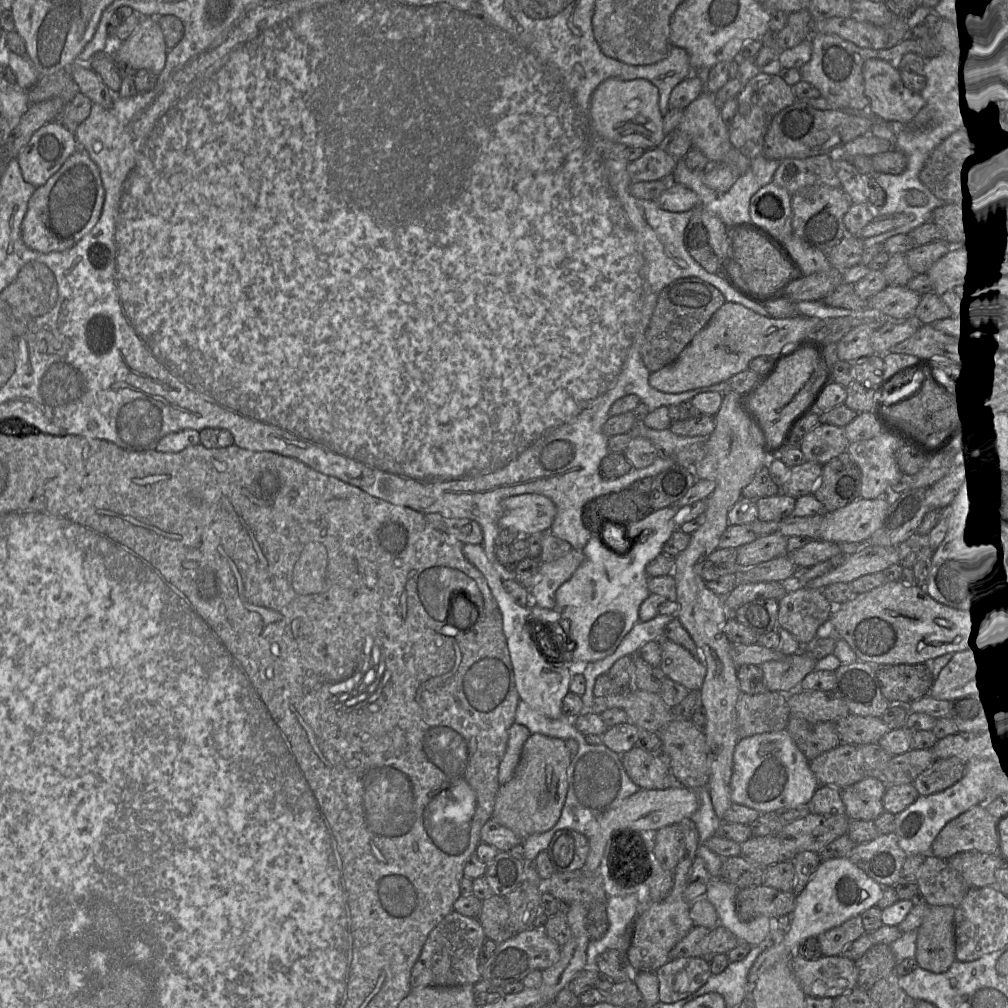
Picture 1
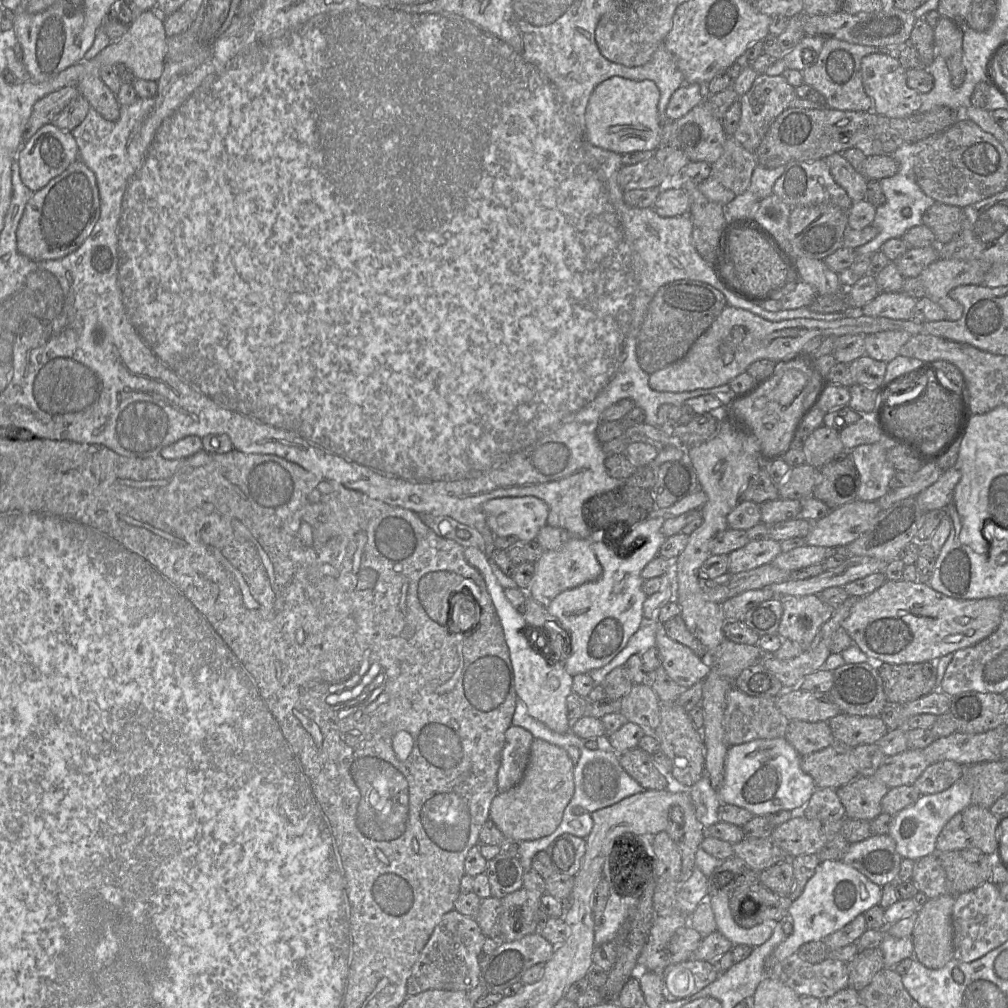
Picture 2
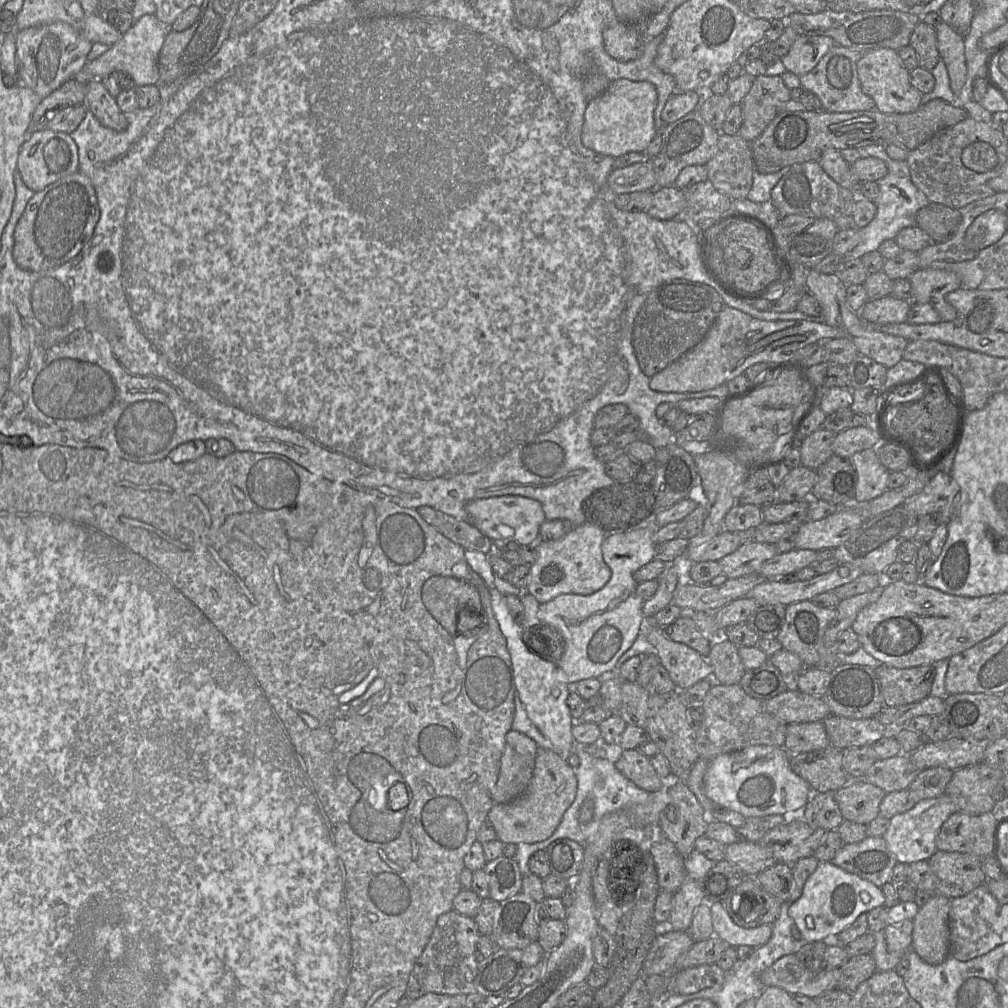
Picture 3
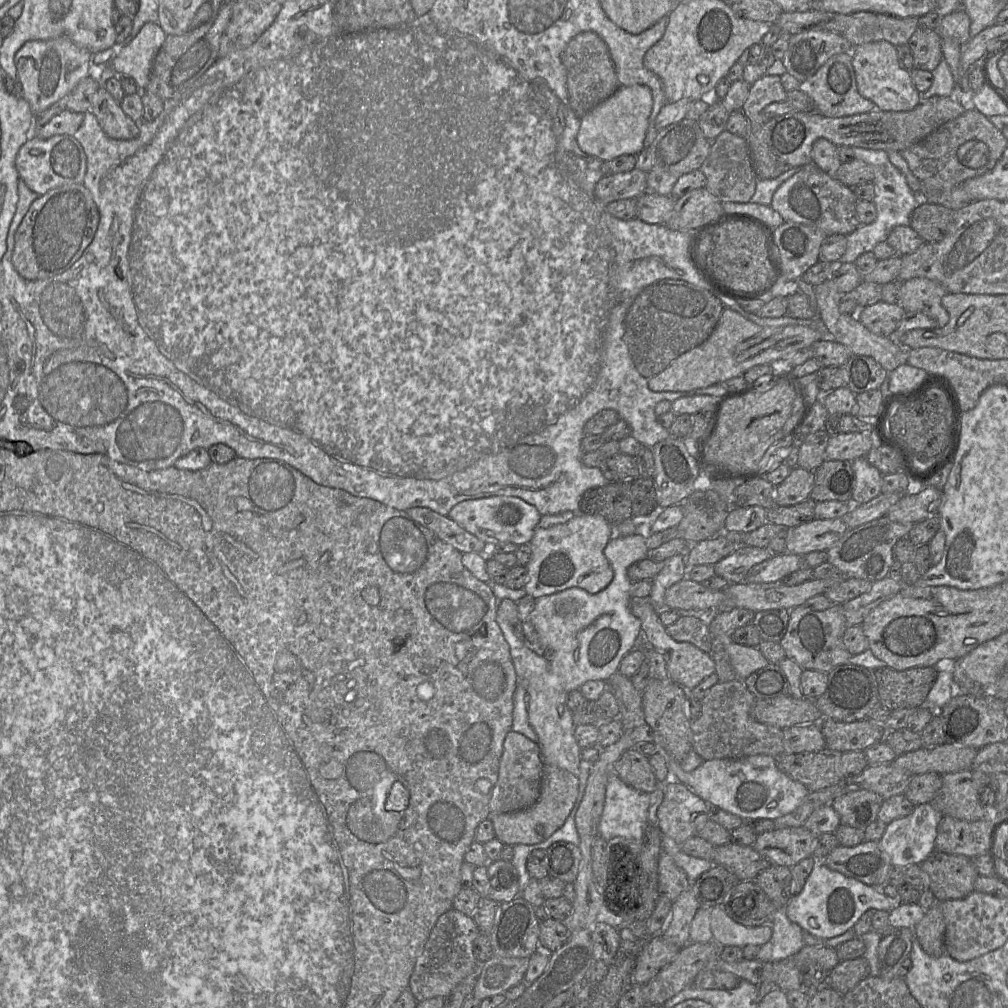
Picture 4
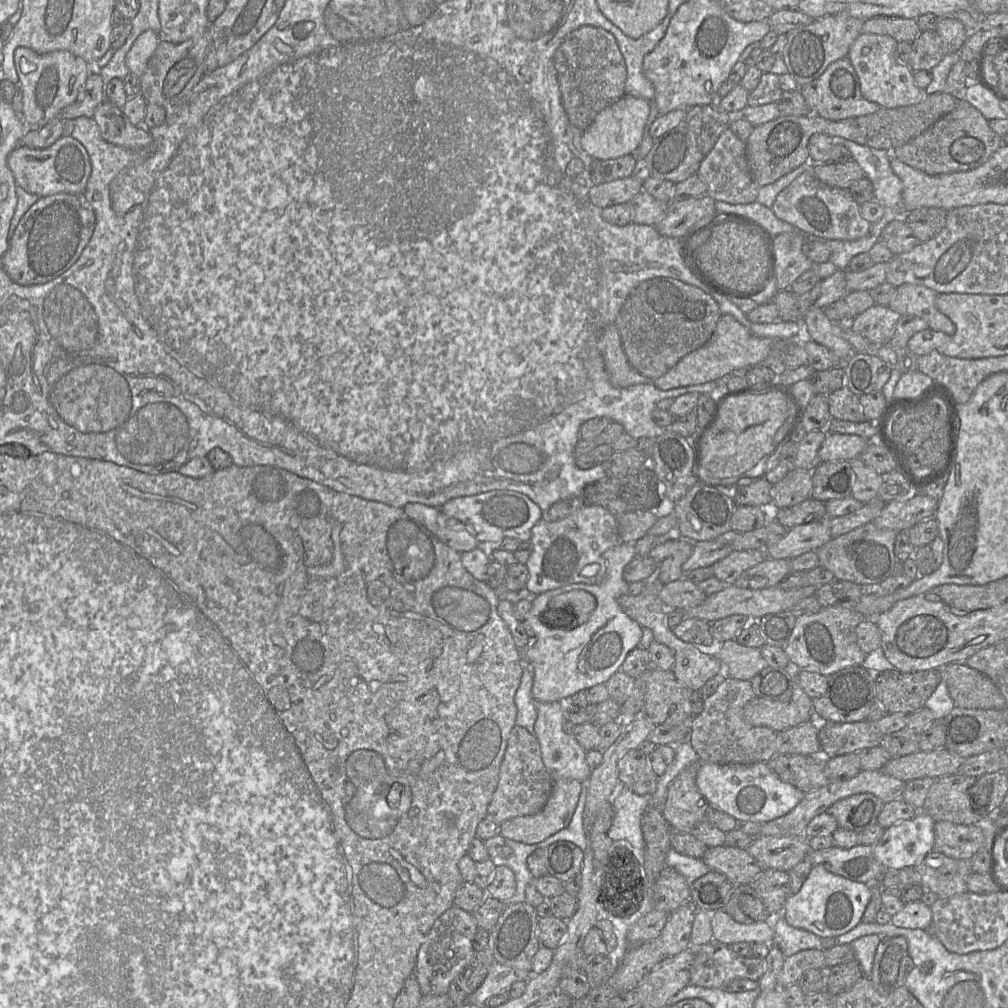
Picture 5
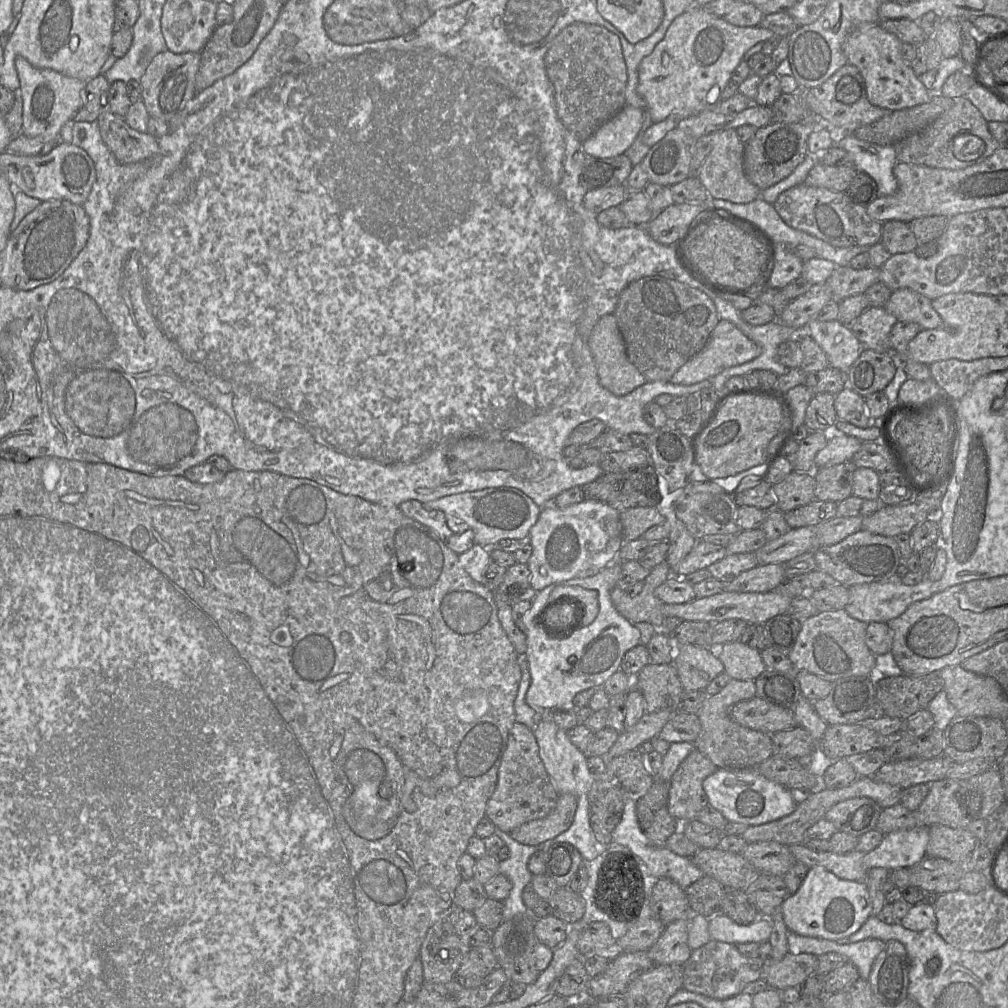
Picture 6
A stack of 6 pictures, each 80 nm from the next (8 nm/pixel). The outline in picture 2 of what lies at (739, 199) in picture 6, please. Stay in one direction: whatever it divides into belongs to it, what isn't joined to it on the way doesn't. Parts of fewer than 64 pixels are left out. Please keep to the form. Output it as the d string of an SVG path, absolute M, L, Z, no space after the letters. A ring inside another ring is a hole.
M733 135L727 136L722 155L711 164L710 177L740 195L749 188L756 165L754 153L745 149Z

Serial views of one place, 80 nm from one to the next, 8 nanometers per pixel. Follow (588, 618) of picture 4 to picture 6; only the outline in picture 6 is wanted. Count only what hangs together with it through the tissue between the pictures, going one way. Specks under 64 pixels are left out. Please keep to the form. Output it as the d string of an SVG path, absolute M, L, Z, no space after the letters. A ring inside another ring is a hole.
M615 560L591 577L553 583L537 591L534 596L530 609L523 616L522 632L527 639L524 661L531 675L526 702L536 711L569 707L579 692L589 688L603 688L604 682L619 670L624 654L640 644L640 631L616 610L611 600L612 589L621 585L622 562ZM564 586L580 586L594 590L598 597L598 615L591 624L577 630L555 632L554 634L557 635L547 634L543 626L548 625L547 614L552 607L552 603L548 602L548 597L553 590ZM536 621L540 625L536 624Z

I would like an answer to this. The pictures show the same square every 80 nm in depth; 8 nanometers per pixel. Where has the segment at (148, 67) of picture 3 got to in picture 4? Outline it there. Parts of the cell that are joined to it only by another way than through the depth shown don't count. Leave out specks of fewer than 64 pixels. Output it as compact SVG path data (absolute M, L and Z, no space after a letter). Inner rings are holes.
M148 22L131 41L117 46L109 64L117 75L132 77L139 90L144 91L149 83L153 60L166 36L159 24Z

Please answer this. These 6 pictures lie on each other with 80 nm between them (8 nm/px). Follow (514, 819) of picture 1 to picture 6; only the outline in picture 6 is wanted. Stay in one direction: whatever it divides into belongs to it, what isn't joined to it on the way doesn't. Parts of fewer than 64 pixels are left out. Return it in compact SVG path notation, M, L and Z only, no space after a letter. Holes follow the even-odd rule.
M559 794L554 810L546 817L529 821L514 829L510 835L523 845L538 845L566 831L572 824L578 797Z

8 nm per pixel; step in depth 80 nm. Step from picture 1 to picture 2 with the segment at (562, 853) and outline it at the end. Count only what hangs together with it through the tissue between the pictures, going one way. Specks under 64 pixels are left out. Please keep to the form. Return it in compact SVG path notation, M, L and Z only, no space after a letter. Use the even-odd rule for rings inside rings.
M562 834L545 851L554 873L576 876L586 851L586 841L572 834Z

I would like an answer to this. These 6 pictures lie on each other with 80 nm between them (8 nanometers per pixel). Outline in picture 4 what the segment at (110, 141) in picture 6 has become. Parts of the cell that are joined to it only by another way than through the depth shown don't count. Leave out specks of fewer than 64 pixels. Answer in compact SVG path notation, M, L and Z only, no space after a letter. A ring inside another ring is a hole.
M100 86L93 95L90 111L96 117L102 130L110 138L130 140L139 134L137 124L123 112L120 104L105 86Z

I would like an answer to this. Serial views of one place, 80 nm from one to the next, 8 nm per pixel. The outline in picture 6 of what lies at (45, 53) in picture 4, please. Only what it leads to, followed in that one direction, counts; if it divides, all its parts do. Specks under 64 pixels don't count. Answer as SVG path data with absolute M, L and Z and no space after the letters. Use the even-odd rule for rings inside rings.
M21 56L16 57L15 67L20 81L19 96L22 99L22 133L41 141L57 140L62 127L71 124L83 104L86 82L52 69L35 68Z

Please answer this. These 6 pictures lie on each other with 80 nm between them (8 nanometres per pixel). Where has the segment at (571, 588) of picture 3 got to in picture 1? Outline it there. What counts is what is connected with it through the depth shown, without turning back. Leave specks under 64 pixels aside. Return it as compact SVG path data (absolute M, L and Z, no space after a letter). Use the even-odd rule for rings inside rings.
M572 548L565 556L551 562L542 562L539 577L529 590L531 604L555 609L556 591L566 582L584 560L583 551Z

